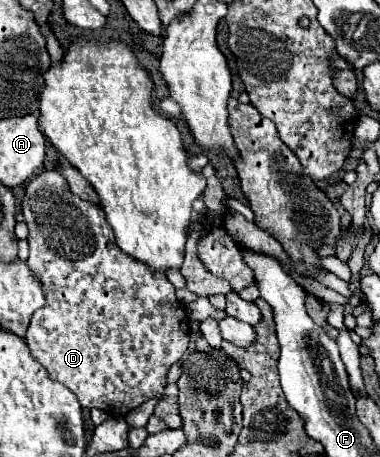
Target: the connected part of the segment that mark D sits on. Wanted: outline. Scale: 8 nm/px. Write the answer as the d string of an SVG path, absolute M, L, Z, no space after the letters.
M52 163L52 167L44 169L40 175L32 177L30 183L24 187L24 197L22 197L22 215L24 221L28 225L28 245L30 245L30 257L28 257L28 267L34 273L34 277L40 281L42 285L42 293L46 297L46 307L38 309L32 315L28 333L26 333L26 343L30 347L30 355L46 369L48 377L52 377L54 381L66 385L80 401L82 407L88 409L102 409L110 415L126 415L128 411L140 407L144 401L148 399L160 399L164 397L164 387L166 387L166 375L168 369L174 361L178 361L182 357L182 353L188 347L188 317L186 317L186 309L184 305L176 299L176 289L174 285L166 279L164 273L150 273L150 269L146 269L146 265L142 265L140 261L134 261L134 257L126 257L126 253L122 253L122 249L118 249L116 241L114 241L114 231L110 229L104 209L92 203L82 201L78 195L74 195L68 187L68 181L60 175L58 171L58 163Z

